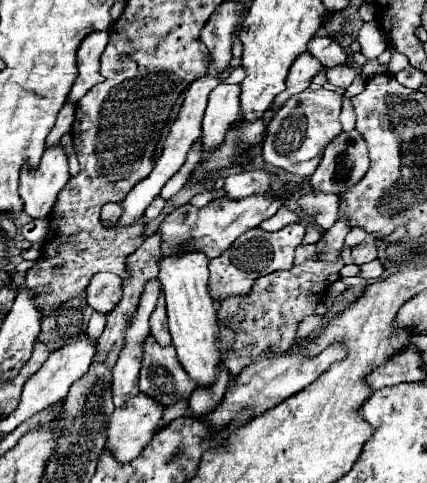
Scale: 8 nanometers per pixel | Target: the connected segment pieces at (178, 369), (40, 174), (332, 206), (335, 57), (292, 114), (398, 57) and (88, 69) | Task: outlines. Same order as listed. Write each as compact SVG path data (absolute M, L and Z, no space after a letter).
M150 336L144 342L144 362L140 376L142 394L154 398L164 408L180 400L188 400L190 394L198 388L198 382L190 380L178 362L174 346L160 348Z
M62 146L50 148L44 152L42 162L38 166L38 170L28 170L24 168L20 174L20 196L24 198L24 212L32 218L48 218L48 212L52 210L60 190L64 188L64 184L68 182L70 174L68 174L68 158Z
M308 192L296 202L296 210L328 230L338 218L338 196L330 192Z
M314 36L308 44L308 52L320 60L322 66L334 68L340 64L348 64L346 50L330 36Z
M306 88L296 96L288 98L288 102L276 112L276 116L270 120L266 128L266 138L262 142L264 162L302 178L312 176L320 164L326 144L342 132L338 120L340 108L342 108L342 95L324 88L318 90Z
M392 51L391 60L387 65L387 69L391 74L396 74L402 70L402 64L409 64L408 59L403 54Z
M92 32L84 38L78 52L78 78L70 90L68 100L78 104L78 100L98 82L102 82L100 74L100 56L108 44L108 32Z

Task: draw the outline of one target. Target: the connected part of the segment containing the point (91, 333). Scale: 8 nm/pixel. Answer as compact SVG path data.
M94 312L92 318L90 318L90 324L88 324L88 332L86 332L86 336L88 336L92 342L96 342L96 340L100 338L102 330L104 330L104 324L106 324L106 316Z

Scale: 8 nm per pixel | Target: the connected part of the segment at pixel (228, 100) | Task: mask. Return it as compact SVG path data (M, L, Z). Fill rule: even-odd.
M220 82L208 96L208 108L202 122L202 144L206 152L214 152L224 144L228 130L240 118L240 86Z

